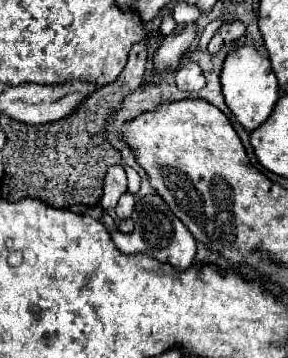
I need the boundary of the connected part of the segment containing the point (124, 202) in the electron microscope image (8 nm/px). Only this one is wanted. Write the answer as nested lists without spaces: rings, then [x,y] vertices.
[[[125,192],[125,194],[119,198],[119,202],[117,202],[117,206],[115,206],[115,212],[117,212],[117,216],[119,216],[121,220],[123,220],[123,218],[129,218],[133,206],[135,206],[135,196],[129,194],[129,192]]]

